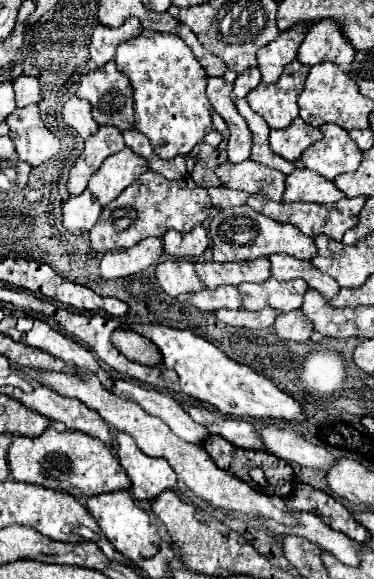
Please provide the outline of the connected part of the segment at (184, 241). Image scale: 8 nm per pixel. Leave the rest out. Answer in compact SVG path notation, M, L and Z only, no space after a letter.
M199 224L189 234L179 234L175 230L169 230L163 236L163 246L165 254L173 258L199 258L209 248L209 240L205 228Z

